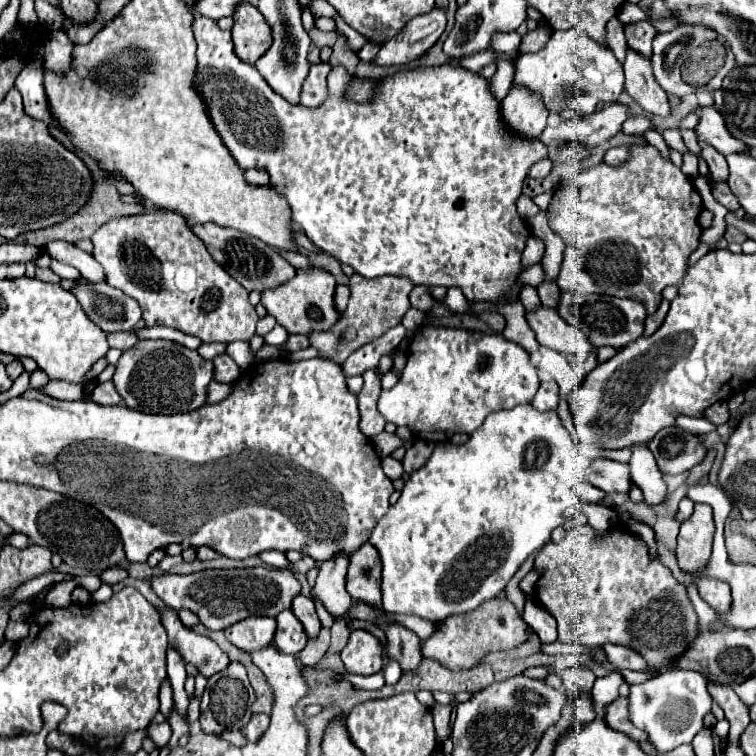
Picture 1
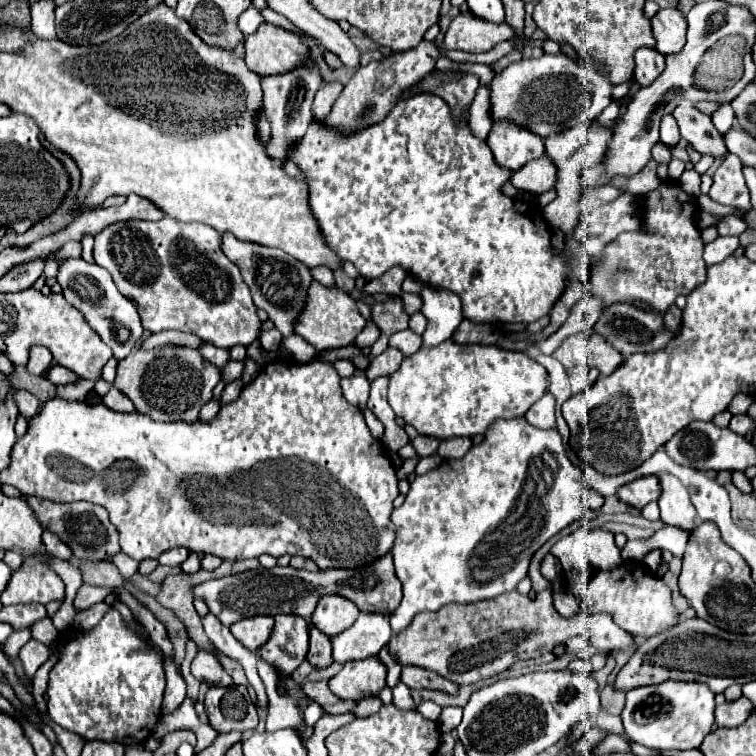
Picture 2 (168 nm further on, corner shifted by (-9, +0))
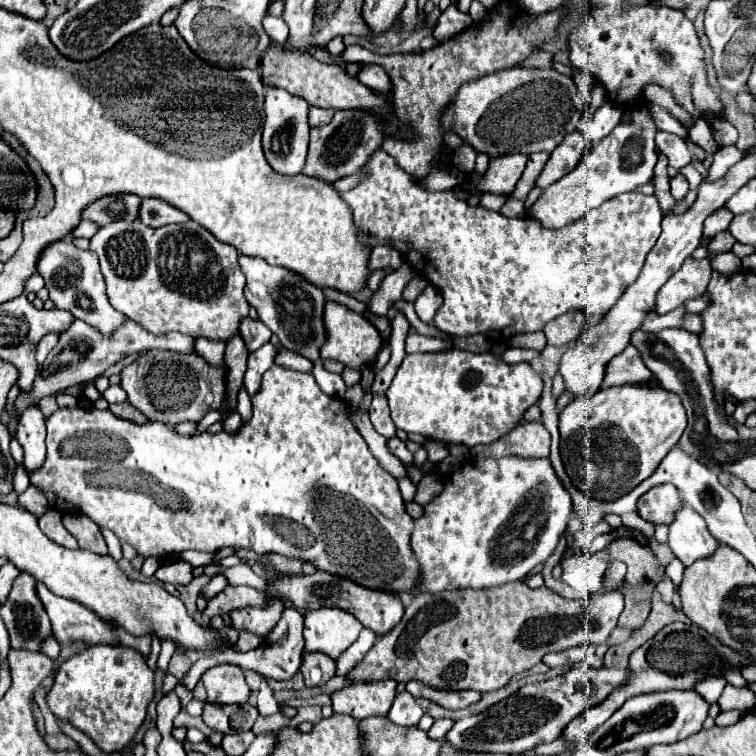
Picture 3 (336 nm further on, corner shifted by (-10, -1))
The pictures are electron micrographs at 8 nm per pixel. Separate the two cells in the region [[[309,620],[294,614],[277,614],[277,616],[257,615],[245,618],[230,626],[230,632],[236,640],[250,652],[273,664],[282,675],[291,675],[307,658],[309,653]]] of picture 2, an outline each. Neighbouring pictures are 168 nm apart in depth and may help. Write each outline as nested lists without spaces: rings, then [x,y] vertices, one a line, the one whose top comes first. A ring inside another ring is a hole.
[[[277,614],[269,640],[256,655],[273,664],[282,675],[291,675],[309,653],[309,626],[309,620],[301,616]]]
[[[257,615],[235,622],[230,632],[247,650],[257,652],[269,640],[273,627],[274,616]]]

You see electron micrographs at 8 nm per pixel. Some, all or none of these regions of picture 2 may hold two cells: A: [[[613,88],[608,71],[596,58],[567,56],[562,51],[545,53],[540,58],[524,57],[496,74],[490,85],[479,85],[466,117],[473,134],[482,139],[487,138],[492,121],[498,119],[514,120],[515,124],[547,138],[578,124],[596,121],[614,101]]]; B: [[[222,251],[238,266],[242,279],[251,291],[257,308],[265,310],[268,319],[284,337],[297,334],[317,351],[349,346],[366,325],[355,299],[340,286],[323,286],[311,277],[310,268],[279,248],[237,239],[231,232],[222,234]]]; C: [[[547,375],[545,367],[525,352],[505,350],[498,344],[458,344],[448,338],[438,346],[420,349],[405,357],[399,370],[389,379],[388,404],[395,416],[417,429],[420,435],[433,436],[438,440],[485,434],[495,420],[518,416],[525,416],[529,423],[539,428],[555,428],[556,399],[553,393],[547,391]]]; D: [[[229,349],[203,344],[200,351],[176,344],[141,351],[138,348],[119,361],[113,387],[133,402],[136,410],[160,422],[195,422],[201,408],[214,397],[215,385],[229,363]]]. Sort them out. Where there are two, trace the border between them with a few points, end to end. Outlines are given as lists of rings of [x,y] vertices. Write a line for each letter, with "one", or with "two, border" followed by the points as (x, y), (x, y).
A: two, border (490, 85), (491, 103), (492, 120)
B: two, border (313, 279), (307, 288), (304, 303), (293, 321), (292, 329), (294, 333)
C: two, border (546, 390), (534, 403), (524, 415)
D: two, border (200, 351), (199, 353), (205, 359), (221, 371)

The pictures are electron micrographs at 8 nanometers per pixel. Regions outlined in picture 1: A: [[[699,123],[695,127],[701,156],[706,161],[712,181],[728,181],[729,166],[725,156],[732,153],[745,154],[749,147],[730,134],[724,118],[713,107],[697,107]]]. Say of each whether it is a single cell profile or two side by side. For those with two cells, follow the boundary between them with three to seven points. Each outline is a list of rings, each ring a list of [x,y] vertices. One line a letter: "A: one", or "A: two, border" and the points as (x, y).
A: two, border (698, 139), (711, 144), (724, 157)

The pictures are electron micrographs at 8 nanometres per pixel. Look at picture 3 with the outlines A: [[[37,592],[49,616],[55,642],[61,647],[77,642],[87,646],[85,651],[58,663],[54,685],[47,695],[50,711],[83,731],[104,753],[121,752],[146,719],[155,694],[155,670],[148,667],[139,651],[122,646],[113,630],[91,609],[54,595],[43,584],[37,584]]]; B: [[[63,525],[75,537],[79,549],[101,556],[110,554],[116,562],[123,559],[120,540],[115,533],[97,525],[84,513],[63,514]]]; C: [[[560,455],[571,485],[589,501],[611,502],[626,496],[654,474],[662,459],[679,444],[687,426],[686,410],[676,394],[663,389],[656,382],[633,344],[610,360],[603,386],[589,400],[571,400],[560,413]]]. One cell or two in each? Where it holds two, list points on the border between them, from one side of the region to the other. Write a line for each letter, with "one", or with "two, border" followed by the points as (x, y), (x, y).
A: two, border (119, 644), (99, 643), (87, 646)
B: two, border (99, 526), (98, 529), (108, 553)
C: two, border (655, 381), (651, 383), (602, 387)

